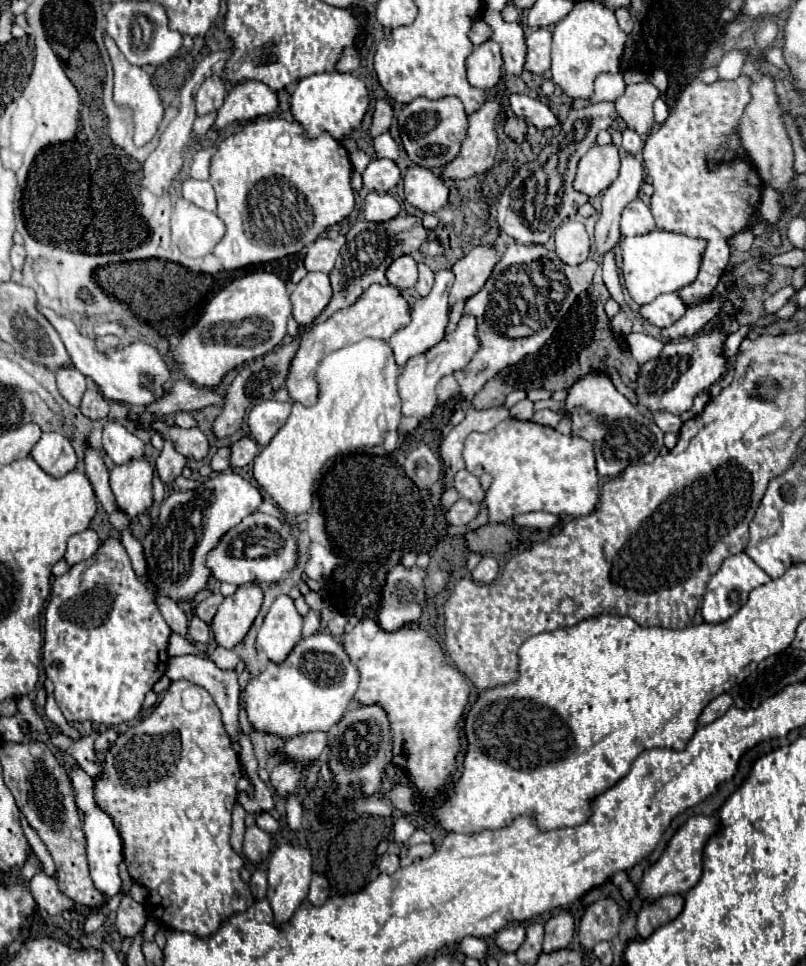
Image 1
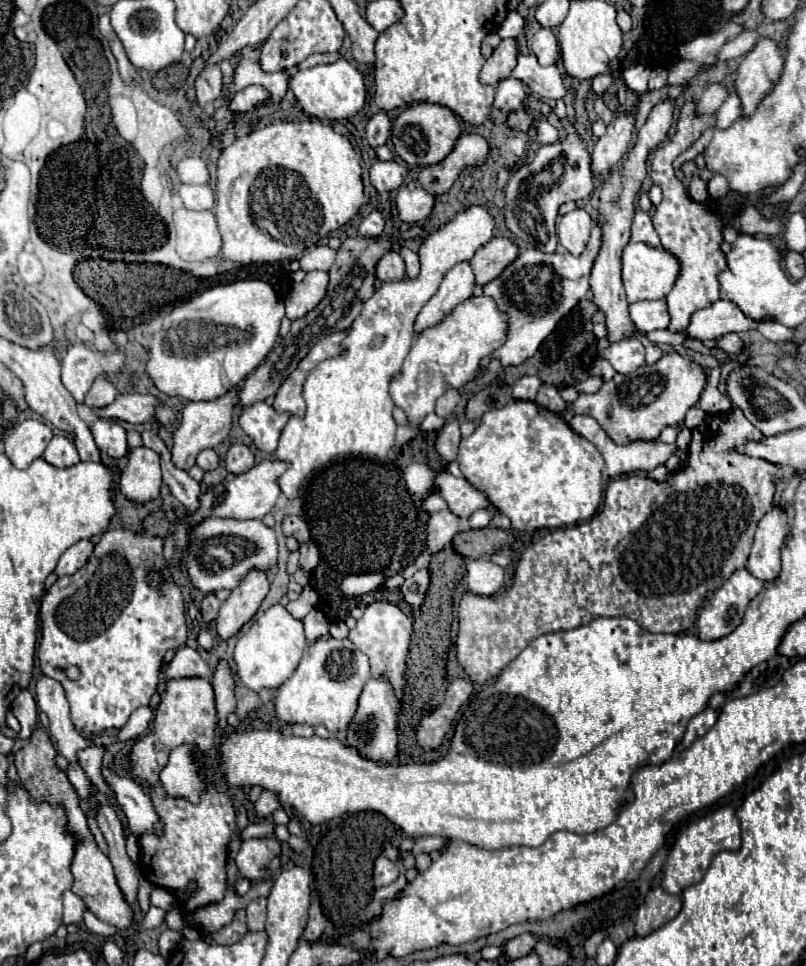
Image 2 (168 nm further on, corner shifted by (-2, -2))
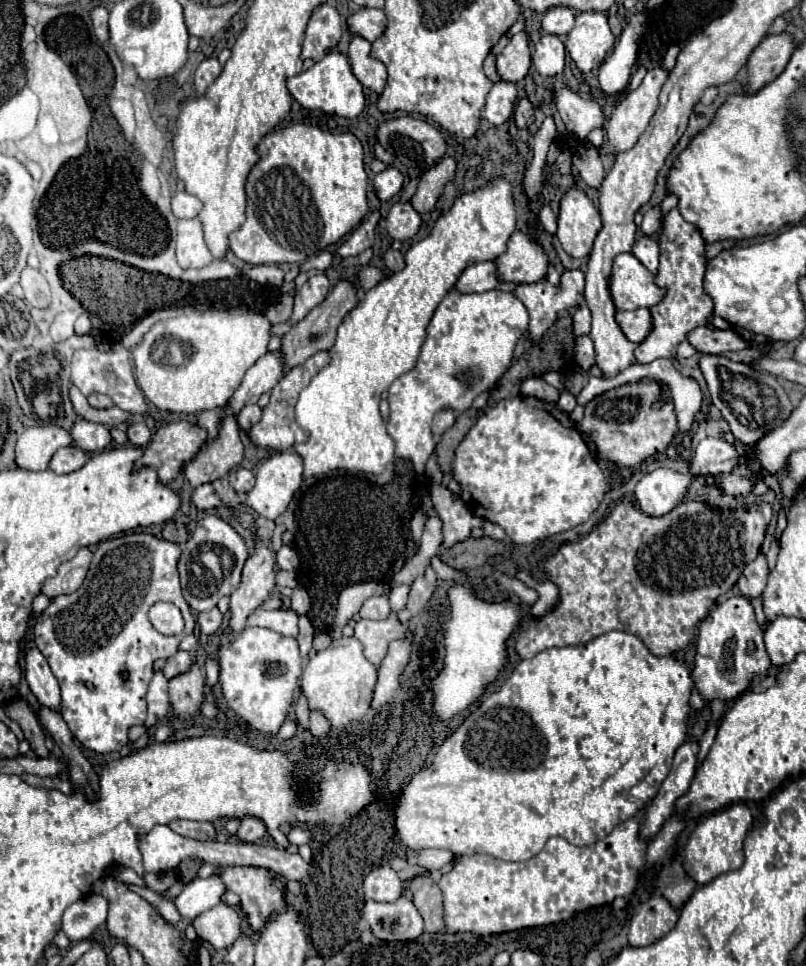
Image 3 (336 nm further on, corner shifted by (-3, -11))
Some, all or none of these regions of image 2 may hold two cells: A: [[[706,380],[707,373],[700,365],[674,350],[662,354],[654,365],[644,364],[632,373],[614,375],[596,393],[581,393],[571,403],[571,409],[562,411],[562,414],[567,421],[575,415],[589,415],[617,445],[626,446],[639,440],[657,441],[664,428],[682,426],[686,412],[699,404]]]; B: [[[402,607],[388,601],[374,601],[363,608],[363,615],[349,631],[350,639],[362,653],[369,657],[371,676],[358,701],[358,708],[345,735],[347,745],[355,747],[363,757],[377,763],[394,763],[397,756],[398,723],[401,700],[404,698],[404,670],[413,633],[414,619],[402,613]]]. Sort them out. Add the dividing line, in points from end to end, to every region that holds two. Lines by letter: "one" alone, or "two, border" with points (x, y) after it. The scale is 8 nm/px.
A: one
B: two, border (371, 676), (383, 676), (393, 687), (393, 691), (400, 700)

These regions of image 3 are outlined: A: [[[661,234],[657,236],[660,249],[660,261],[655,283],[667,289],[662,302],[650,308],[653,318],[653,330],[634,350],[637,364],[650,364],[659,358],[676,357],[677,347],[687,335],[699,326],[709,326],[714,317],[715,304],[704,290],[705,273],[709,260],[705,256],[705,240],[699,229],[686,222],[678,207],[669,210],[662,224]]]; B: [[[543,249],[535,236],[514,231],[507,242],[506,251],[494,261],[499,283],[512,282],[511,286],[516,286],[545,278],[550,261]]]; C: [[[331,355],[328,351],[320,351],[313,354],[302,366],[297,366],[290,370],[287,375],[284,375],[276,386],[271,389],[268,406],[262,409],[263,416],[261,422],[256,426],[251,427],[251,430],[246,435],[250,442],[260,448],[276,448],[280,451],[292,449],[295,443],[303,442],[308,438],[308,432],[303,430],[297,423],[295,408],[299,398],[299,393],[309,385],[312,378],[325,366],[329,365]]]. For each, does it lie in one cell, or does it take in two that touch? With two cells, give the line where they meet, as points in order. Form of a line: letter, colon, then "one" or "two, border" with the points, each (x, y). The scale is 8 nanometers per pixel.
A: one
B: one
C: one

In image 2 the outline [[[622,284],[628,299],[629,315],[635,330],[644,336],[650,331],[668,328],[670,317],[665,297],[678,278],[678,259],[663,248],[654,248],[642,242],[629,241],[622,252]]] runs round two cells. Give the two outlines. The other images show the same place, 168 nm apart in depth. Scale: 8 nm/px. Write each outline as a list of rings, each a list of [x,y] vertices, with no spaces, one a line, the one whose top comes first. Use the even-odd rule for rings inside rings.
[[[629,241],[622,252],[622,284],[628,303],[644,300],[665,300],[678,278],[680,263],[678,259],[663,248],[654,248],[642,242]]]
[[[644,300],[629,305],[629,315],[635,330],[644,336],[650,331],[668,328],[670,317],[666,300]]]

